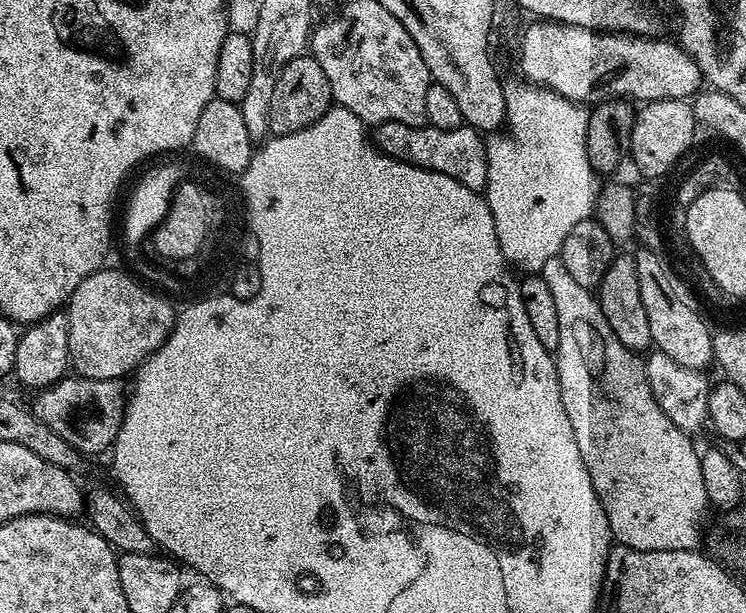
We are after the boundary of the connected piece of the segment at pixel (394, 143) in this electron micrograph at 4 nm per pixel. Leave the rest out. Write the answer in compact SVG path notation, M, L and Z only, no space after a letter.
M388 122L375 129L374 142L385 155L393 156L407 164L425 168L431 172L441 172L466 186L480 192L488 187L488 149L481 133L471 126L461 126L454 130L442 130L425 126L406 126L400 122Z

